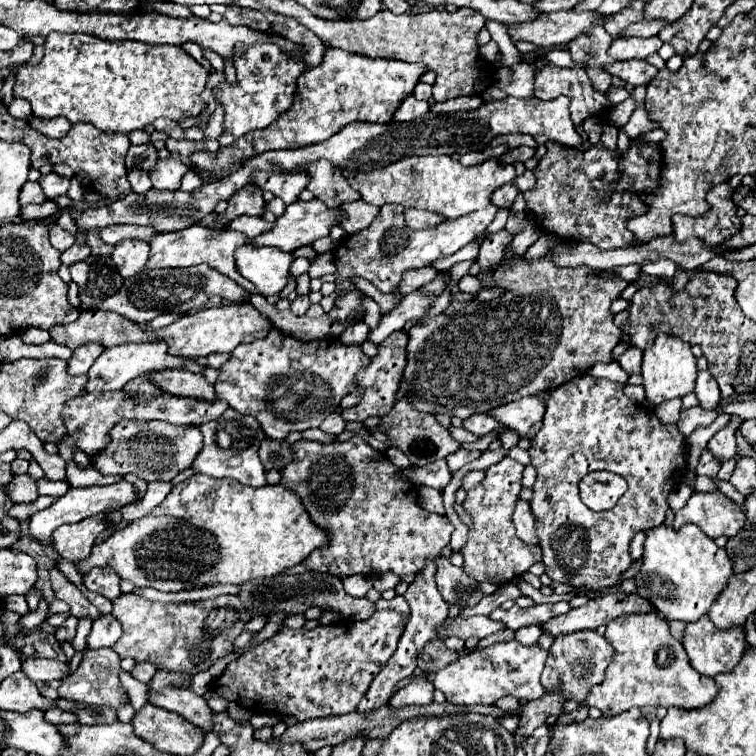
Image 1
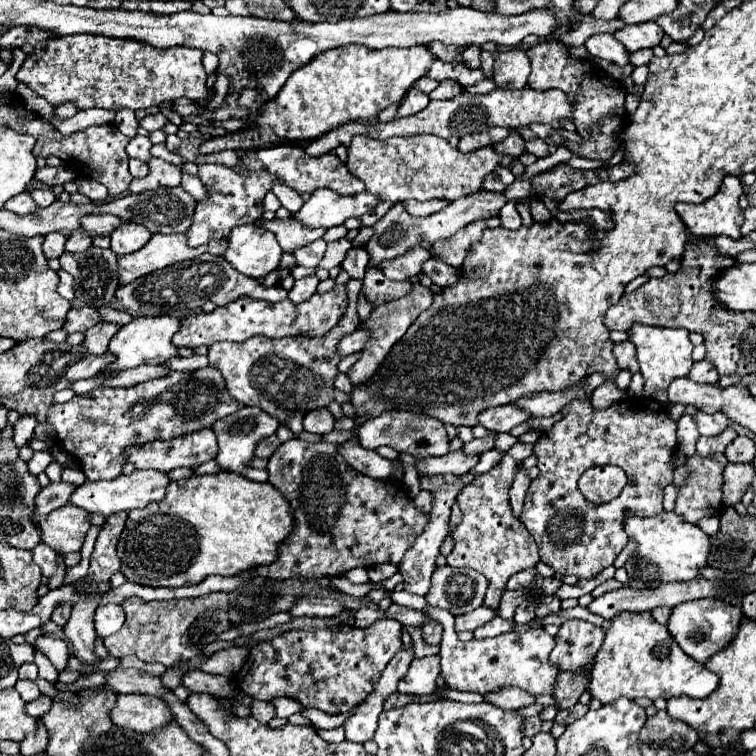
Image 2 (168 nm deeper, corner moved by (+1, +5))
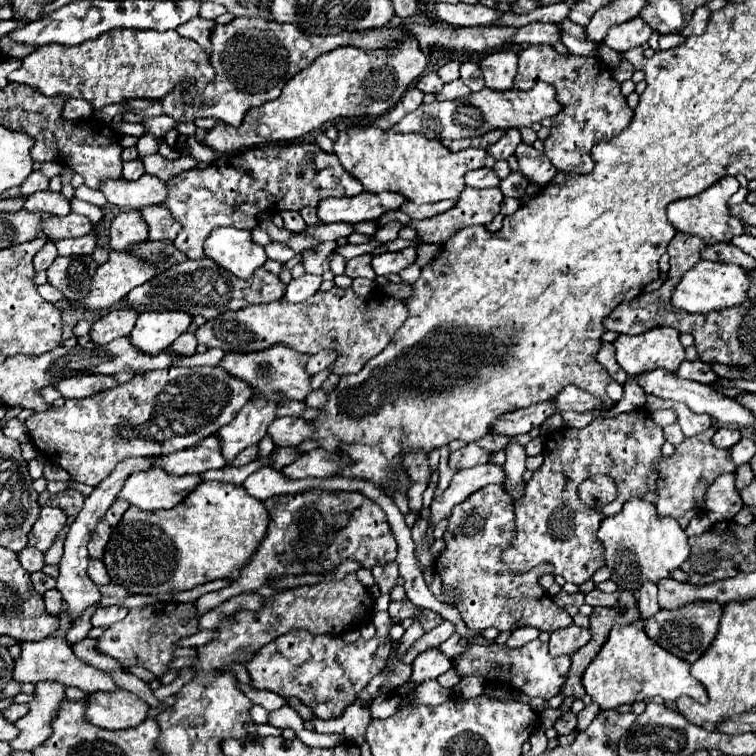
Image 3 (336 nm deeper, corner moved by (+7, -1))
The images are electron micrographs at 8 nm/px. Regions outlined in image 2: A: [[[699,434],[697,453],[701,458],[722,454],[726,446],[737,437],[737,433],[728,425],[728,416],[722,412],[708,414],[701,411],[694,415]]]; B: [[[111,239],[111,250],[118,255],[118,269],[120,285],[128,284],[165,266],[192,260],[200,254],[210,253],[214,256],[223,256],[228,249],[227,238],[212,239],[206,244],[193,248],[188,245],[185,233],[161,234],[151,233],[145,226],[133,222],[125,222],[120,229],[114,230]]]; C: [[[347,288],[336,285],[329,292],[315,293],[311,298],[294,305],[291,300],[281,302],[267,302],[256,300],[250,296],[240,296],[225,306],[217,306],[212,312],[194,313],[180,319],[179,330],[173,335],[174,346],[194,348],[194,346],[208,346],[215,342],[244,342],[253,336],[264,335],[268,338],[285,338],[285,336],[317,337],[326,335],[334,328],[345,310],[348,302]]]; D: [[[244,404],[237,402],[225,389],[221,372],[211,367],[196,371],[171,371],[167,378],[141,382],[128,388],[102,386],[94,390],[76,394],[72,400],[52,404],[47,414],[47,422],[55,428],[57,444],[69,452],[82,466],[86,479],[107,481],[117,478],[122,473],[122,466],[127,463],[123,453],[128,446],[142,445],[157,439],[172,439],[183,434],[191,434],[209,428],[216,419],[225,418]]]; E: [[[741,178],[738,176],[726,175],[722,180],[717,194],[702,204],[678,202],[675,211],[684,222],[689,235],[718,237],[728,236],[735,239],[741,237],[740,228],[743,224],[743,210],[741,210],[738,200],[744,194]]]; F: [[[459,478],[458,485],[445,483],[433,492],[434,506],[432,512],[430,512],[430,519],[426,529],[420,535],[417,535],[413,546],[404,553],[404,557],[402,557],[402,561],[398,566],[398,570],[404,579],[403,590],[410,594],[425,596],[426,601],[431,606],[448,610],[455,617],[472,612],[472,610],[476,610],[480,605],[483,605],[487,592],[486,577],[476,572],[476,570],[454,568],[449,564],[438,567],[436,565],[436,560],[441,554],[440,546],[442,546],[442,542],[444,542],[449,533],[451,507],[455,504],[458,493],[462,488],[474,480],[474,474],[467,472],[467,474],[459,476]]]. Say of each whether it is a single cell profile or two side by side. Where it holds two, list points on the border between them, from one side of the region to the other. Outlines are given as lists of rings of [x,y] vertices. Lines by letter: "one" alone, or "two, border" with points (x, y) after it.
A: two, border (729, 427), (722, 433), (714, 436), (701, 436)
B: two, border (151, 233), (149, 239), (139, 249), (119, 257)
C: one
D: one
E: one
F: two, border (436, 566), (431, 573), (430, 589), (426, 596)

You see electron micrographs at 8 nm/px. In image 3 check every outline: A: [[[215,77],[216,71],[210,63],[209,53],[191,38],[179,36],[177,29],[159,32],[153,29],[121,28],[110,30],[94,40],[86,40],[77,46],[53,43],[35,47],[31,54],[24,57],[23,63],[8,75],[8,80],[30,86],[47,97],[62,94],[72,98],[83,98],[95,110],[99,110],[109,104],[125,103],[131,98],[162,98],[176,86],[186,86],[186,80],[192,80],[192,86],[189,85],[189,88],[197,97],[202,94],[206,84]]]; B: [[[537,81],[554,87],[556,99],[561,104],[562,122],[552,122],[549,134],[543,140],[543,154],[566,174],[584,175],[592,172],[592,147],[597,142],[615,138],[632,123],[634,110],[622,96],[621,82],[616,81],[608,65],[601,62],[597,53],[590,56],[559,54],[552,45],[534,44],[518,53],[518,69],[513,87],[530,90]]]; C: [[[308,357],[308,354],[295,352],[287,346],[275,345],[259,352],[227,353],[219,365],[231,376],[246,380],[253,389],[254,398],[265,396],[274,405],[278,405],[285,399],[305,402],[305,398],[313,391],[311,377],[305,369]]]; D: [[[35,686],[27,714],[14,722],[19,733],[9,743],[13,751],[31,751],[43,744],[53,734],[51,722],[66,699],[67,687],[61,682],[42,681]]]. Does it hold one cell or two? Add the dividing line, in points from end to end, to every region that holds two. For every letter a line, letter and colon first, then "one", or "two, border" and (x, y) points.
A: one
B: one
C: one
D: one

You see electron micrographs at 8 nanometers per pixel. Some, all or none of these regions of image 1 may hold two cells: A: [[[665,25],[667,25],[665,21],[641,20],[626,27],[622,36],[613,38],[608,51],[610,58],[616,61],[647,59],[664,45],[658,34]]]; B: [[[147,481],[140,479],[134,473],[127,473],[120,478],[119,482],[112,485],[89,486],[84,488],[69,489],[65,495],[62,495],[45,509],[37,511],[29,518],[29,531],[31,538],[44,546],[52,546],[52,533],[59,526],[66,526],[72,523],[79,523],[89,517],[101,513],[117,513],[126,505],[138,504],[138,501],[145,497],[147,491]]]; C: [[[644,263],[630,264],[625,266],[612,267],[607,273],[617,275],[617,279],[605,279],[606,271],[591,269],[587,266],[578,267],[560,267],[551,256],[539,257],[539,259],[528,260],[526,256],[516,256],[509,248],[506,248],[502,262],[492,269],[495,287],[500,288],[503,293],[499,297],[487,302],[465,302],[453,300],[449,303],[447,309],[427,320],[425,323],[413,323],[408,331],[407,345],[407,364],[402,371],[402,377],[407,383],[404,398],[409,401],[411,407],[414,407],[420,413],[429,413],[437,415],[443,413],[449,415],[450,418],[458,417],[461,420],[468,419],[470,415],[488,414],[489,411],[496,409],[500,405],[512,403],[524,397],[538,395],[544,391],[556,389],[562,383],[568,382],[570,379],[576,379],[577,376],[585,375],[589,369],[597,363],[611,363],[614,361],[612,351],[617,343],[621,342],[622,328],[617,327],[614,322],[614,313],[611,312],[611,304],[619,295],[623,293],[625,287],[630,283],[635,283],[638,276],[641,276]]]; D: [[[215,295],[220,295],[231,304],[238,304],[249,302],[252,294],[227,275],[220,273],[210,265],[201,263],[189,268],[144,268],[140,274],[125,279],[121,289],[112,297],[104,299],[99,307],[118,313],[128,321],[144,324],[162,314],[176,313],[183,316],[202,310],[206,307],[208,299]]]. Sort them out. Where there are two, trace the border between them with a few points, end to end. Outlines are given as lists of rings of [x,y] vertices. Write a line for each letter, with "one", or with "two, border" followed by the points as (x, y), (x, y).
A: two, border (623, 35), (640, 36), (657, 36)
B: two, border (122, 477), (134, 487), (139, 500)
C: one
D: one

